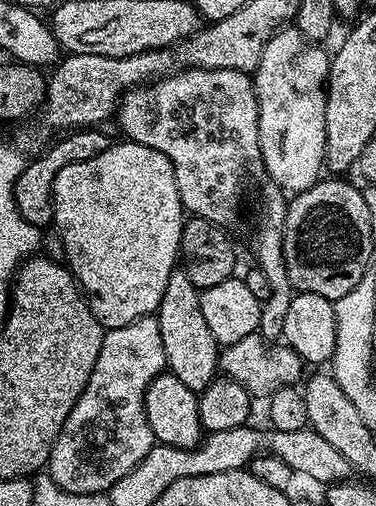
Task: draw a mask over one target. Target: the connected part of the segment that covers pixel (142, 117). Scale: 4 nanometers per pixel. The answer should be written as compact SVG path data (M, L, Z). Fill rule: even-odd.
M185 68L172 71L170 74L152 80L150 84L141 84L137 88L128 88L123 94L123 99L119 101L117 109L117 121L119 128L124 132L126 139L133 144L144 144L169 158L173 166L173 174L177 178L177 190L183 203L184 209L191 216L204 216L206 220L212 220L214 224L226 225L226 220L231 220L235 216L235 211L239 208L239 203L243 200L243 183L247 180L247 175L254 168L257 168L259 160L259 103L255 93L254 79L248 73L237 70L209 70L208 68Z

